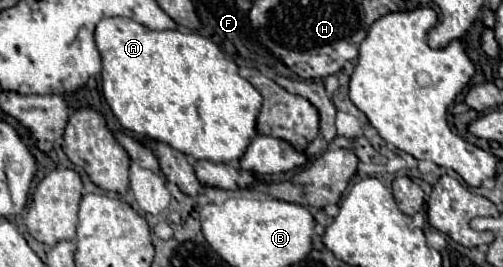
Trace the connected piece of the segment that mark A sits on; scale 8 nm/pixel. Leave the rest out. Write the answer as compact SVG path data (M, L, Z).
M107 17L97 25L95 43L103 59L101 83L105 99L125 129L167 143L193 159L207 159L213 163L241 159L247 145L257 137L255 121L263 97L239 75L235 61L227 59L211 39L199 33L153 31L127 17Z

